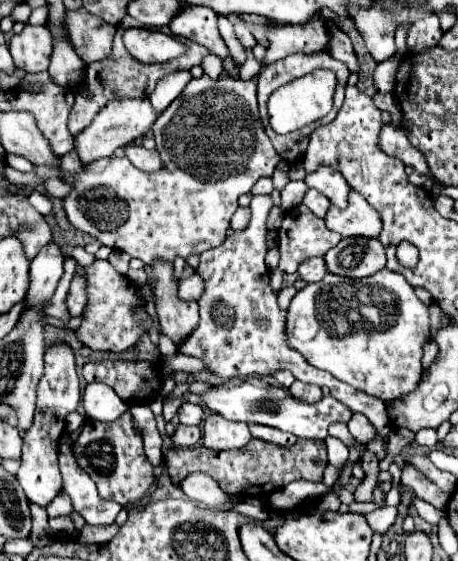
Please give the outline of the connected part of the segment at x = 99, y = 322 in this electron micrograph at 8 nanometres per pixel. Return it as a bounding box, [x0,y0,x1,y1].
[77,260,143,352]

